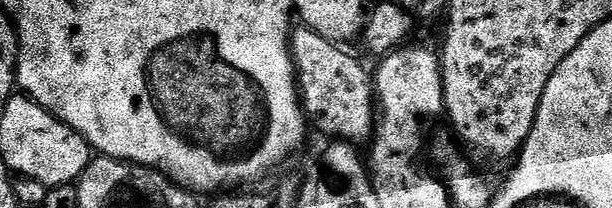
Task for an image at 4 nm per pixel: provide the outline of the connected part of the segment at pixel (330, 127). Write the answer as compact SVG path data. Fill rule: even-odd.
M298 28L291 33L290 54L294 58L298 97L309 125L327 134L327 139L366 144L376 130L376 95L372 74L342 50L345 49L341 45L324 40L324 36L311 30Z

